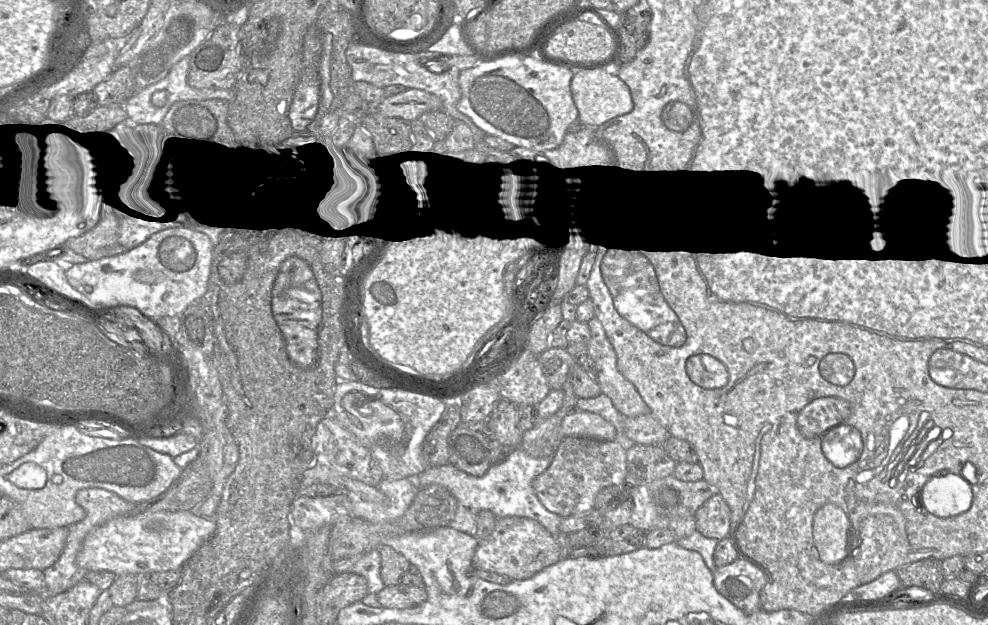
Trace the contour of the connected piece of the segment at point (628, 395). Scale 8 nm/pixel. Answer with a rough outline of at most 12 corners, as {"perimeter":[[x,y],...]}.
{"perimeter":[[588,322],[587,352],[601,392],[624,417],[650,413],[635,386],[618,370],[601,322]]}

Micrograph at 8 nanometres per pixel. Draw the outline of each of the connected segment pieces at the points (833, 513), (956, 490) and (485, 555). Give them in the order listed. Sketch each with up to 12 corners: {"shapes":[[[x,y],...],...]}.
{"shapes":[[[835,504],[813,517],[819,559],[836,564],[848,555],[849,520]],[[954,474],[932,477],[919,501],[940,518],[967,511],[972,485]],[[526,517],[496,520],[474,568],[523,580],[561,559]]]}

